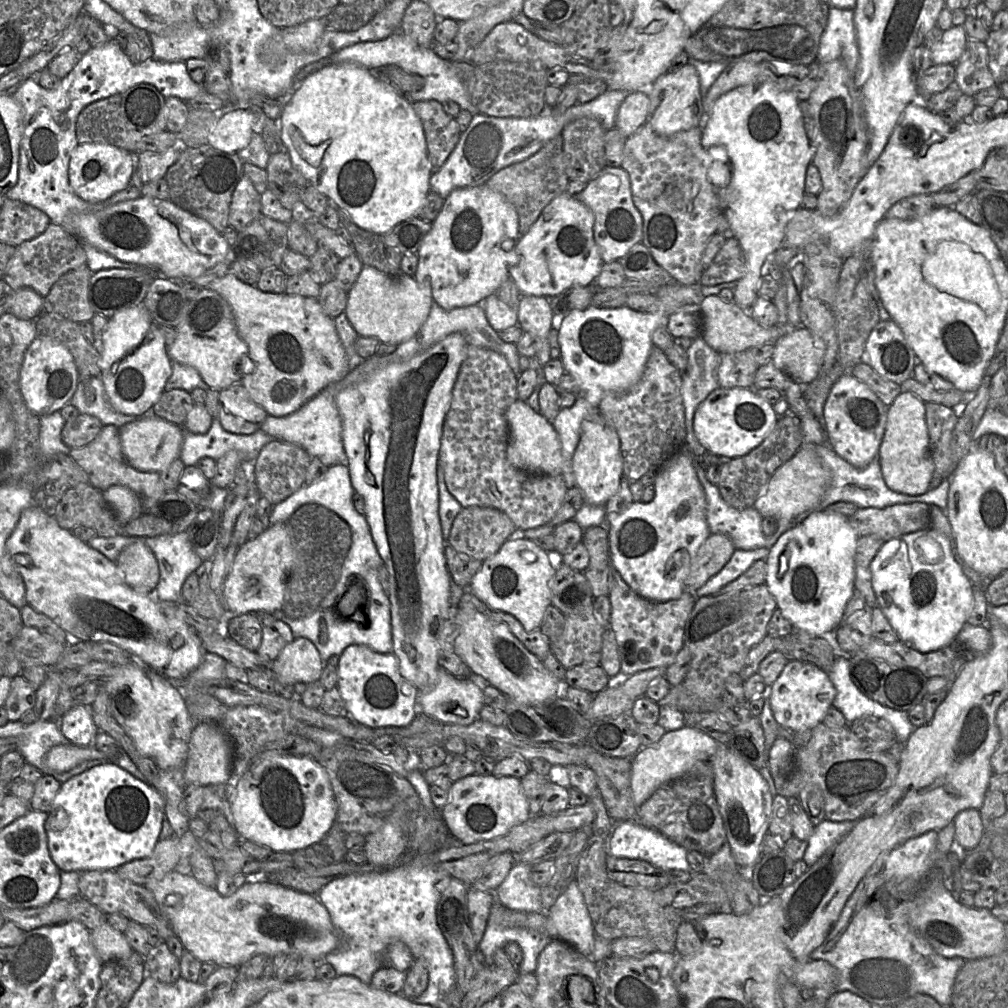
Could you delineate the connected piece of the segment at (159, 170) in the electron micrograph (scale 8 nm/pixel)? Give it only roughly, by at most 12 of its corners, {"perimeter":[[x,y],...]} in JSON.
{"perimeter":[[181,144],[164,152],[142,152],[136,170],[145,184],[165,178]]}

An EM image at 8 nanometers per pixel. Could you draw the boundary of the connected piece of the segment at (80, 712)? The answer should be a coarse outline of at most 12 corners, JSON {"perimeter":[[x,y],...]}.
{"perimeter":[[74,705],[59,720],[62,734],[94,746],[99,731],[89,706]]}

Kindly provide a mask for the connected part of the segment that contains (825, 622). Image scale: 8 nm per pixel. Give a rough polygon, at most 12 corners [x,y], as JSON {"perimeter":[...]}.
{"perimeter":[[849,517],[781,534],[766,585],[796,631],[829,636],[855,589]]}

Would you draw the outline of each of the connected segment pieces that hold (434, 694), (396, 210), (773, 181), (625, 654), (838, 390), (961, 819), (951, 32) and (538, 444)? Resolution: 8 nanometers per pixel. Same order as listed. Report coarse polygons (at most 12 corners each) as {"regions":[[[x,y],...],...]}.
{"regions":[[[444,669],[418,694],[422,713],[468,726],[479,719],[483,690]],[[353,63],[280,115],[293,166],[384,235],[431,190],[411,102]],[[792,90],[720,96],[702,146],[731,166],[721,209],[749,309],[800,208],[814,149]],[[610,563],[621,672],[668,667],[695,592],[641,597]],[[851,372],[823,408],[830,447],[855,467],[879,454],[888,406]],[[975,808],[954,819],[960,851],[972,851],[984,836],[984,820]],[[964,25],[943,31],[934,65],[956,64],[968,42]],[[521,399],[508,407],[507,460],[562,475],[553,425]]]}

